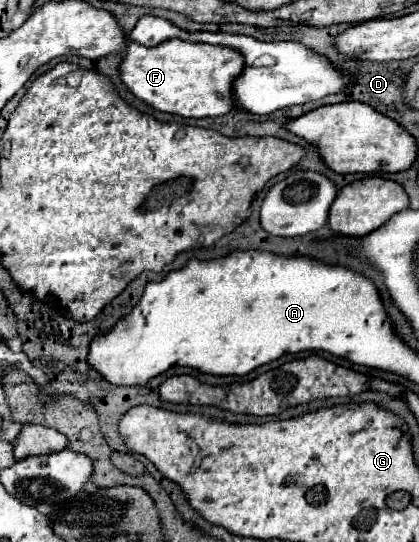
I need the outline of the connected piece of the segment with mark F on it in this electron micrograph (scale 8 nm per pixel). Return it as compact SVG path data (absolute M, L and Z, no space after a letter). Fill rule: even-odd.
M174 38L154 48L130 42L118 72L124 86L154 110L172 112L182 118L208 118L228 114L234 108L232 82L242 66L244 60L236 50Z

